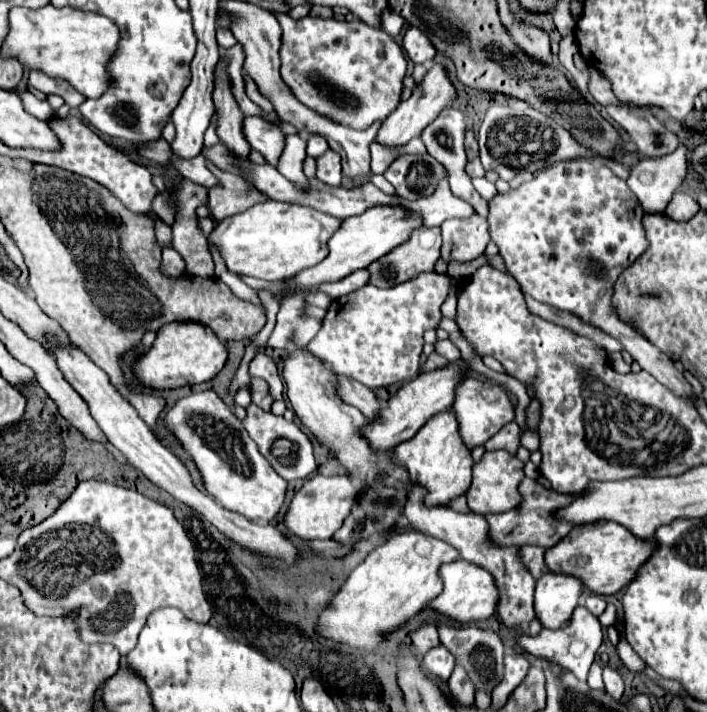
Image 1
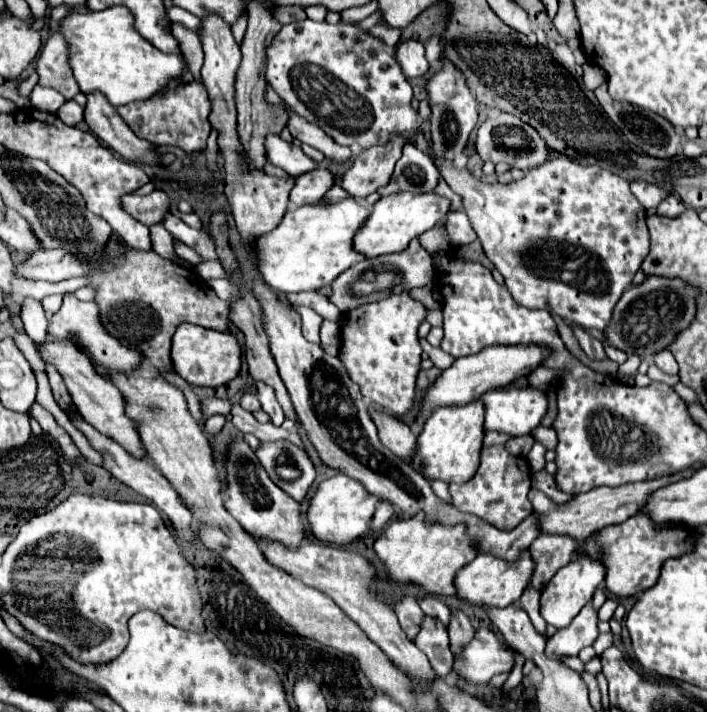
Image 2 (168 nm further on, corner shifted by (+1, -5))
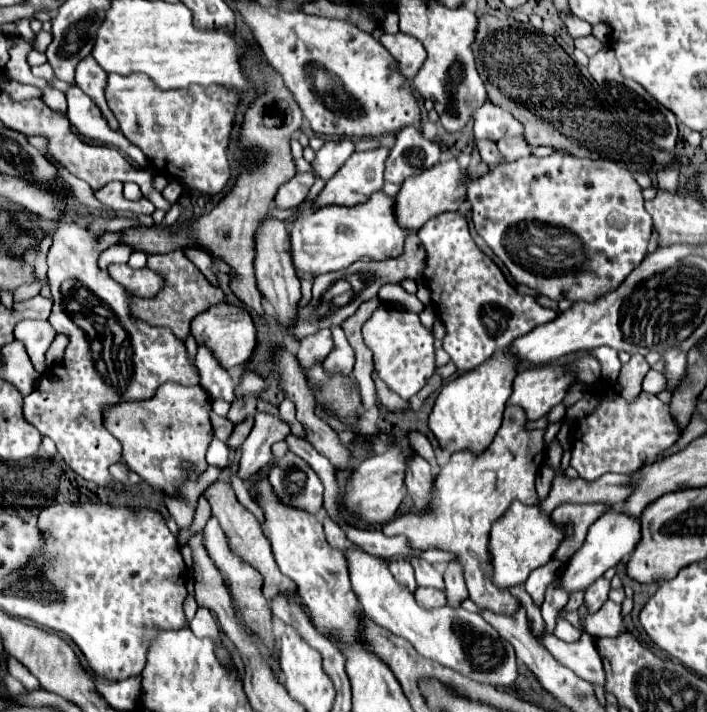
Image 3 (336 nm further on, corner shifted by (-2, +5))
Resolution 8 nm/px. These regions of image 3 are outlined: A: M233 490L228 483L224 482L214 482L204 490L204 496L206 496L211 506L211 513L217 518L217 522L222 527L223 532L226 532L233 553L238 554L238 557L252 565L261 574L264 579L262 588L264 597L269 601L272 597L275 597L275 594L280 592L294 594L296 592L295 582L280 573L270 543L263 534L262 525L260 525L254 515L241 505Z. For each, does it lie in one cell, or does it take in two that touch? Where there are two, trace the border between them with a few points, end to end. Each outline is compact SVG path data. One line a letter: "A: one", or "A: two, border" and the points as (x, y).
A: one

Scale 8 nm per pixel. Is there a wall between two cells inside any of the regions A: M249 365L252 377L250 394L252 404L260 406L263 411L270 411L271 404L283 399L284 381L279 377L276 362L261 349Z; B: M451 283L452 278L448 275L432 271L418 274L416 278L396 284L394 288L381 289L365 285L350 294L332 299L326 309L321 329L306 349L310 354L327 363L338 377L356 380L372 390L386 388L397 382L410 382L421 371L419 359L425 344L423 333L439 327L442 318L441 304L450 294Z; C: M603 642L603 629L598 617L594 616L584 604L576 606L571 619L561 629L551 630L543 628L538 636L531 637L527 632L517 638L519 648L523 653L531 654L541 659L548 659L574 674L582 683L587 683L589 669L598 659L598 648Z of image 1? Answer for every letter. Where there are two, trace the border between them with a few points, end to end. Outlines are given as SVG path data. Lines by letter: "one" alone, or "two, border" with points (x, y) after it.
A: two, border (252, 378), (259, 377), (267, 385), (268, 395), (273, 401)
B: one
C: one

